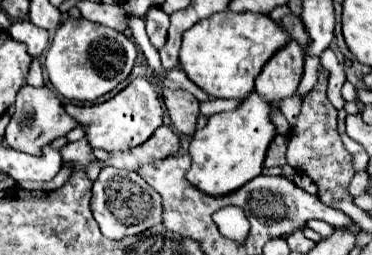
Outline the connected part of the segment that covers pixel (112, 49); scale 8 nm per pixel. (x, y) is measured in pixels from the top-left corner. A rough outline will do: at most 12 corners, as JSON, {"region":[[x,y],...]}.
{"region":[[69,18],[45,68],[67,100],[91,102],[119,86],[133,40]]}

